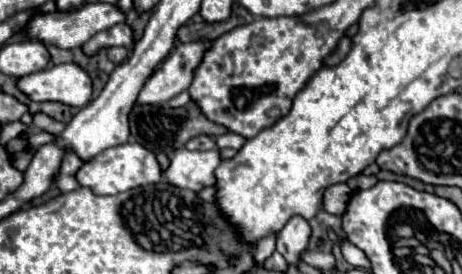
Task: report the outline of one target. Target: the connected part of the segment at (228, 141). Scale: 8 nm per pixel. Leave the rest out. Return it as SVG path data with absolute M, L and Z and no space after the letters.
M223 133L223 135L217 135L215 137L215 143L217 143L217 147L233 147L233 149L239 149L245 143L245 137L239 137L235 133Z

